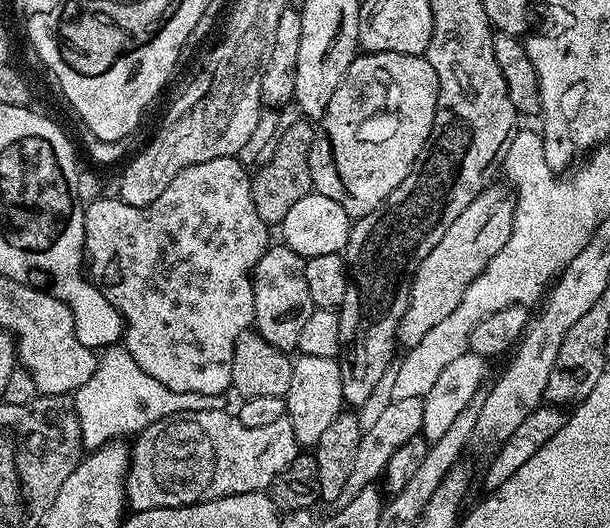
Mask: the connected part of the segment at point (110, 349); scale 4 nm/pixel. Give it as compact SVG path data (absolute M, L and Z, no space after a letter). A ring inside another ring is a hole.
M121 344L110 345L101 350L98 369L72 394L72 404L78 422L82 444L87 450L99 449L109 441L125 438L125 433L137 435L152 423L168 415L197 409L213 409L216 401L199 393L181 393L164 387L157 379L152 379L148 371L140 371L140 363Z

